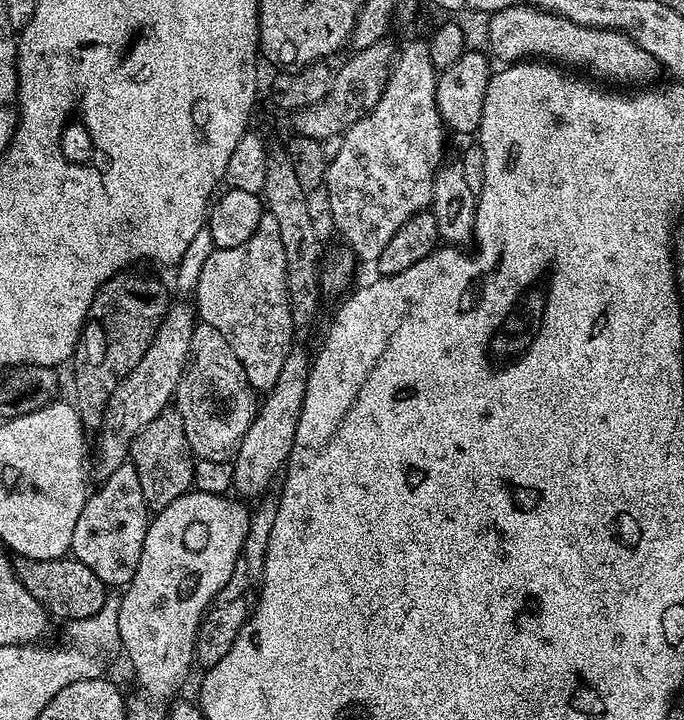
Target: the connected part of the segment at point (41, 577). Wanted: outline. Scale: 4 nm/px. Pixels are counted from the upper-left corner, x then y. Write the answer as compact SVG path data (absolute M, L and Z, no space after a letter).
M16 556L14 560L16 577L34 594L34 598L47 610L49 617L56 616L61 622L90 618L102 610L106 598L110 594L108 585L82 562L75 558L61 558L58 560L35 560L25 556Z

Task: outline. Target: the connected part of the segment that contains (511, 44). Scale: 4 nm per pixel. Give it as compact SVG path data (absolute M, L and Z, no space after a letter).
M517 2L514 7L504 8L501 12L493 12L487 20L488 44L492 47L491 55L497 61L519 62L543 58L564 66L585 64L593 72L593 77L605 76L608 80L617 80L620 86L640 86L655 81L652 80L658 71L655 58L634 43L625 32L616 32L612 28L582 28L566 18L555 16L552 12L542 12L524 2Z

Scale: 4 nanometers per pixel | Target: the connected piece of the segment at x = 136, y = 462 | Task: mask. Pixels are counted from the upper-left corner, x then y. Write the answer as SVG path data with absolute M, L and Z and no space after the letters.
M169 406L144 427L134 438L130 462L138 470L138 482L142 482L142 494L149 509L159 510L174 502L180 495L186 495L193 487L192 447L186 438L186 426L182 426L182 414Z

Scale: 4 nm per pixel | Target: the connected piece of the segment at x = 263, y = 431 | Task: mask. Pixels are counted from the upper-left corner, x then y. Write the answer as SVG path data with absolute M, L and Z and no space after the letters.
M300 346L293 347L292 353L282 366L281 373L278 374L278 382L269 392L263 393L256 409L256 416L250 422L250 430L246 430L244 440L236 450L232 464L234 470L232 487L237 497L262 495L271 486L272 479L276 475L277 479L285 471L302 414L302 402L306 398L309 367L310 356L307 356Z

